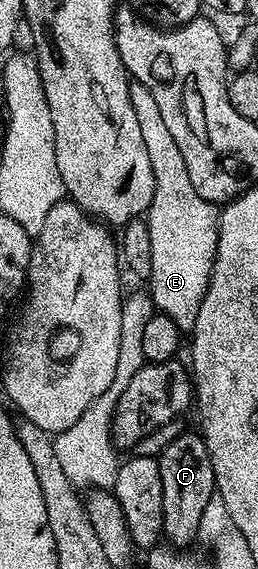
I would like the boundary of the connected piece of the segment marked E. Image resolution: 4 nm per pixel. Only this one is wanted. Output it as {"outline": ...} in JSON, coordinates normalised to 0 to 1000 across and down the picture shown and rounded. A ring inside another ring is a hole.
{"outline":[[[558,151],[508,153],[508,181],[547,218],[547,241],[578,265],[578,288],[593,288],[601,336],[585,364],[570,367],[562,388],[578,401],[578,422],[593,429],[593,471],[578,501],[585,524],[570,517],[496,515],[477,527],[469,548],[469,613],[453,624],[453,654],[438,675],[329,717],[329,724],[267,752],[209,764],[205,775],[221,808],[252,837],[298,858],[430,858],[469,817],[469,798],[430,764],[438,731],[469,689],[500,682],[500,668],[562,641],[547,619],[547,596],[562,569],[578,569],[601,550],[655,555],[698,583],[736,583],[764,569],[764,548],[779,548],[779,527],[795,527],[802,501],[833,469],[841,422],[849,420],[849,378],[837,357],[779,351],[733,316],[717,279],[671,248],[671,237],[624,204],[624,190],[593,178]],[[589,531],[589,533],[585,533]],[[601,536],[601,538],[597,538]],[[465,803],[465,805],[461,805]]]}

